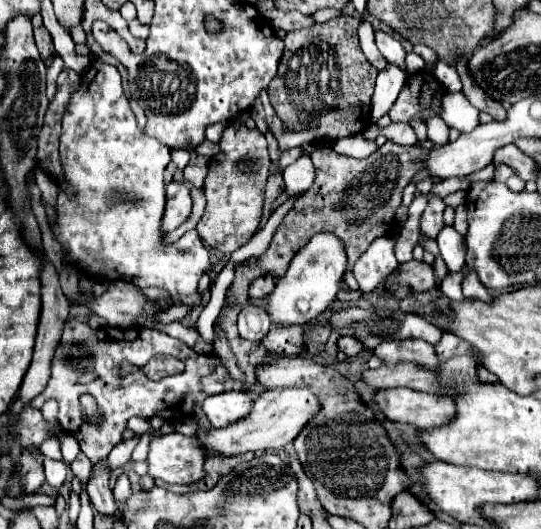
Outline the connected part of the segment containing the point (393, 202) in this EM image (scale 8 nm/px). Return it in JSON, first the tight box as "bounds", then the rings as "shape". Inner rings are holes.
{"bounds":[229,142,427,304],"shape":[[[385,142],[385,146],[381,146],[365,160],[329,152],[329,148],[315,150],[311,158],[317,168],[317,182],[305,196],[295,200],[293,208],[285,214],[283,222],[273,234],[269,248],[261,256],[257,256],[255,264],[252,266],[239,262],[235,266],[235,279],[229,290],[229,302],[247,304],[247,284],[252,282],[252,278],[249,278],[252,277],[252,268],[258,270],[258,273],[273,274],[275,278],[283,277],[291,258],[317,232],[331,232],[345,244],[347,270],[351,270],[355,260],[369,248],[375,238],[397,232],[399,224],[395,222],[395,212],[401,206],[401,192],[415,176],[413,158],[421,158],[425,152],[427,150],[417,146],[399,146],[393,142]]]}

